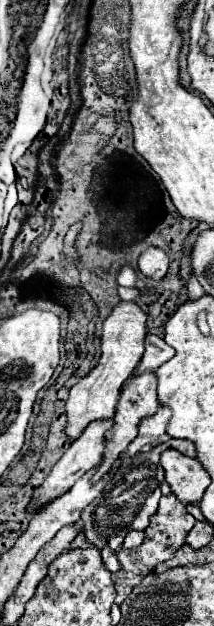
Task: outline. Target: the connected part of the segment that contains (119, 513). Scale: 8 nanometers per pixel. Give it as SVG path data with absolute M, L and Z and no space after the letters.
M170 438L164 444L152 448L150 452L140 452L130 464L124 464L114 480L106 486L106 490L102 492L100 498L96 498L92 504L86 506L86 510L82 512L82 520L84 520L84 534L86 538L98 548L102 550L106 544L112 550L120 550L124 536L130 530L144 530L148 526L148 520L152 518L152 514L156 512L156 502L160 498L160 488L156 484L156 464L160 458L160 452L166 448L176 448L182 454L196 458L196 448L194 442L190 440L182 440L182 438Z

